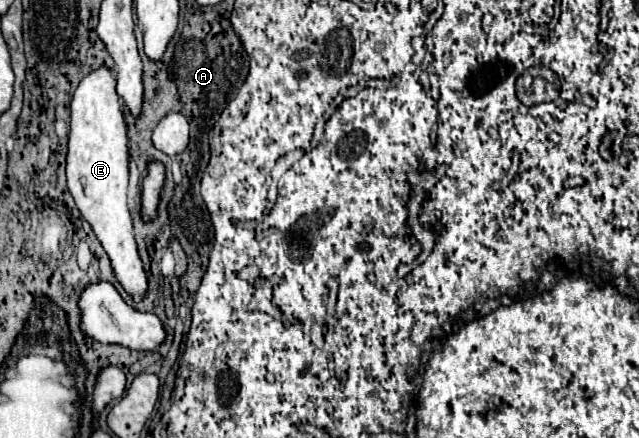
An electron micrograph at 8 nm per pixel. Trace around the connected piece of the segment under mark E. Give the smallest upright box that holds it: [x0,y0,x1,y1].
[67,67,149,303]

